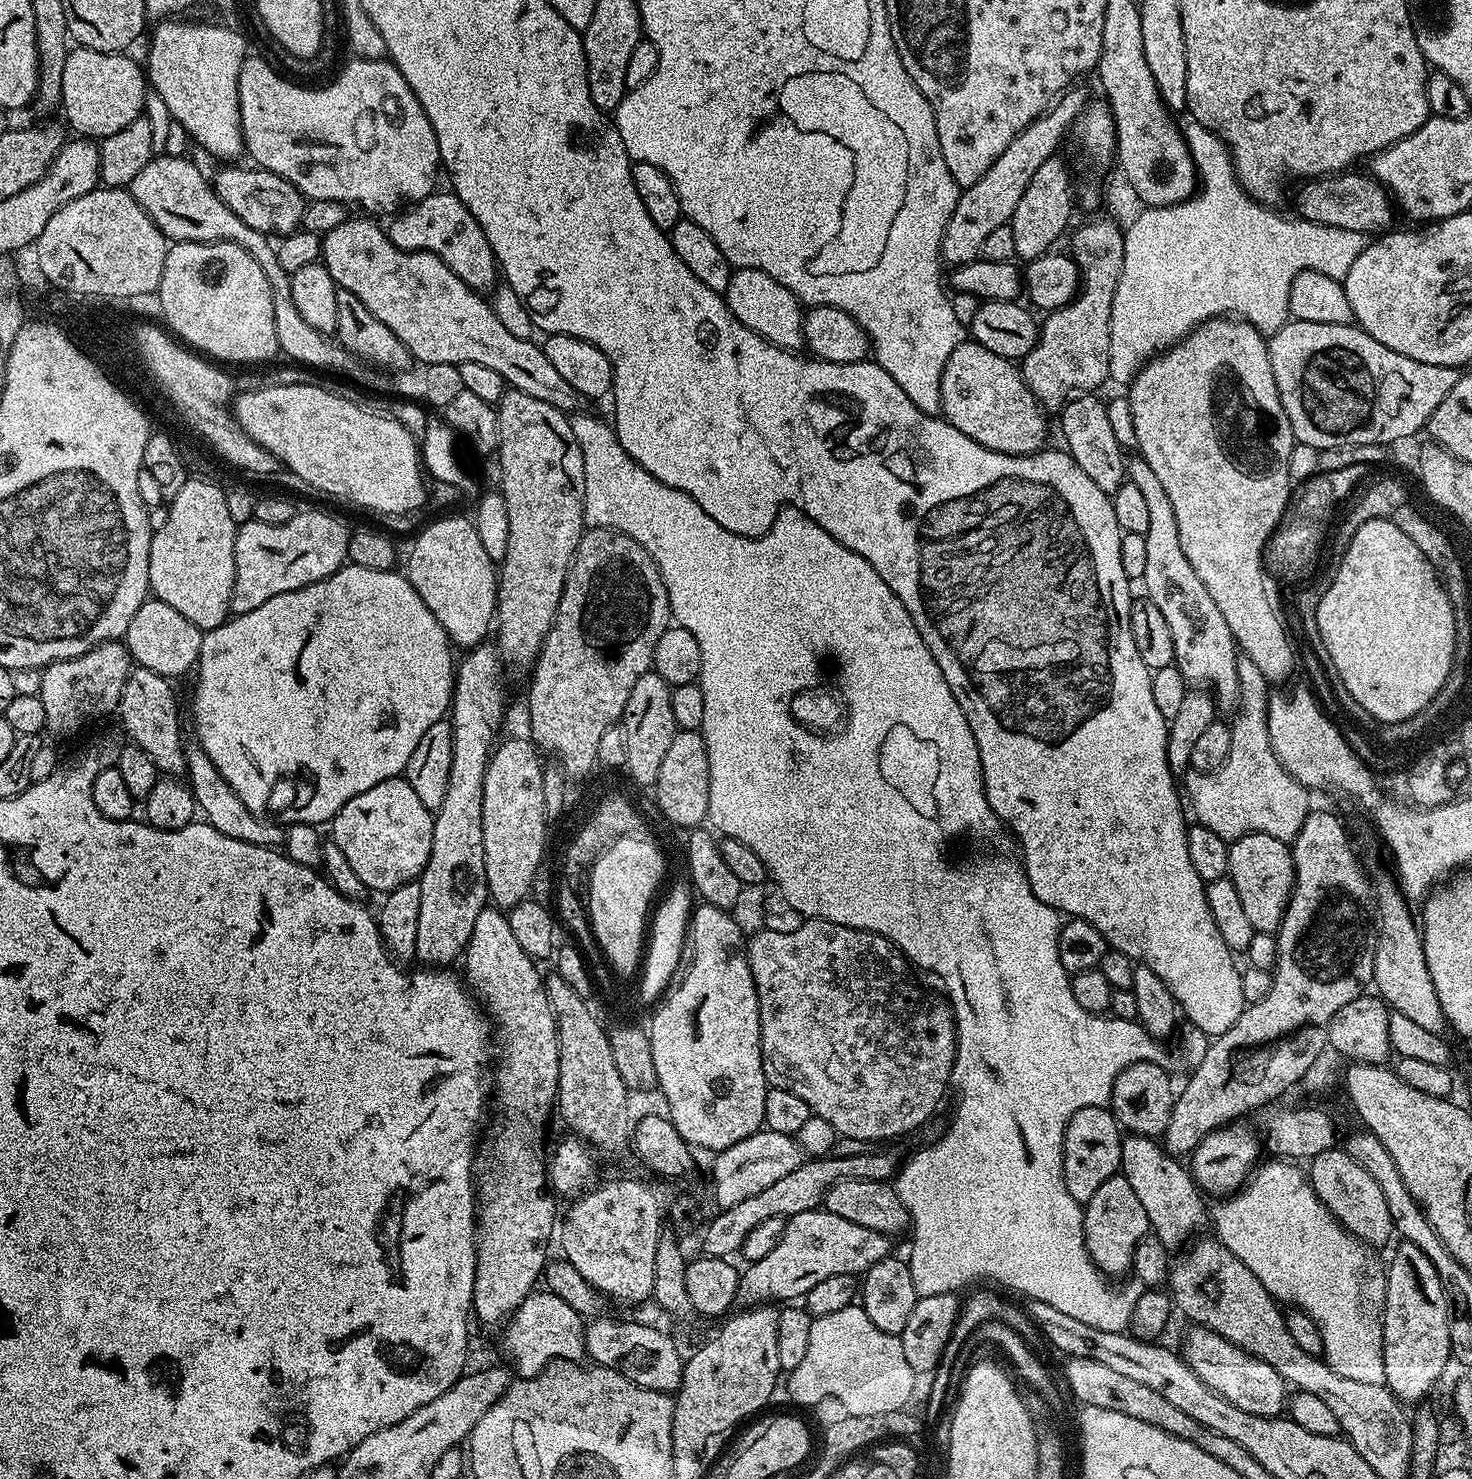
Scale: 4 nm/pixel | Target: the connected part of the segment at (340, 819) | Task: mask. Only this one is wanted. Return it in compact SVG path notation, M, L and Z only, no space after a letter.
M397 778L378 782L378 786L370 786L370 790L350 798L331 820L331 828L331 843L336 844L342 854L346 854L350 870L354 870L354 874L358 874L358 878L362 878L364 885L373 893L383 894L403 884L419 881L430 858L430 846L434 842L434 813L422 806L418 794L414 794L414 786L410 786L403 778Z

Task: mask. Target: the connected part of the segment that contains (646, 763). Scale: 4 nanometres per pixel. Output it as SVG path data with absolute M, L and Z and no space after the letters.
M655 670L642 674L642 678L634 682L634 690L630 690L630 698L622 717L626 738L624 768L636 784L655 785L662 758L666 758L666 750L670 750L670 742L674 742L676 737L678 729L674 722L674 709L670 707L672 690L673 685L667 684Z

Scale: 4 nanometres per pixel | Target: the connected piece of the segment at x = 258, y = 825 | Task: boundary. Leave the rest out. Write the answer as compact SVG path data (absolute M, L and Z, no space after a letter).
M199 746L189 747L186 755L188 757L186 783L192 789L197 809L203 814L207 823L214 826L216 830L229 835L230 838L250 842L251 845L278 848L285 843L285 829L275 821L266 822L257 813L246 810L246 806L242 806L238 794L234 794L234 790L230 790L230 782L226 782L226 778L222 778L222 774L218 774L218 766L214 766L214 762L210 762L208 755Z

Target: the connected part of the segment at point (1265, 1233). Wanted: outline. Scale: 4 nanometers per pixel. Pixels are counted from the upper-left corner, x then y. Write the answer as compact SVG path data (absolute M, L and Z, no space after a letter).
M1280 1158L1273 1161L1273 1164L1261 1163L1245 1187L1221 1199L1224 1201L1216 1209L1211 1209L1211 1227L1216 1227L1215 1235L1220 1243L1242 1258L1250 1270L1254 1270L1262 1286L1266 1286L1266 1290L1277 1301L1285 1305L1292 1304L1288 1306L1308 1316L1324 1314L1320 1333L1332 1339L1332 1352L1344 1352L1344 1356L1332 1356L1332 1360L1336 1360L1336 1364L1344 1364L1344 1360L1348 1360L1348 1378L1384 1384L1386 1366L1382 1358L1382 1309L1385 1265L1382 1260L1380 1264L1369 1245L1357 1236L1351 1236L1336 1216L1330 1214L1328 1207L1317 1198L1311 1179L1305 1173L1303 1176L1295 1163Z

